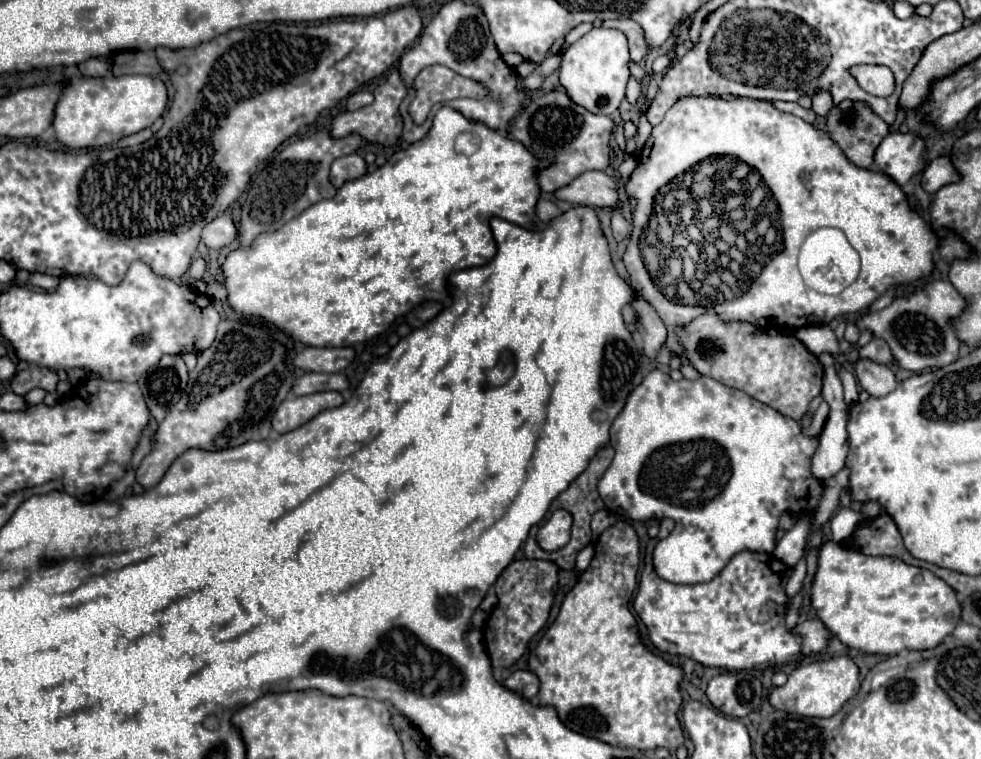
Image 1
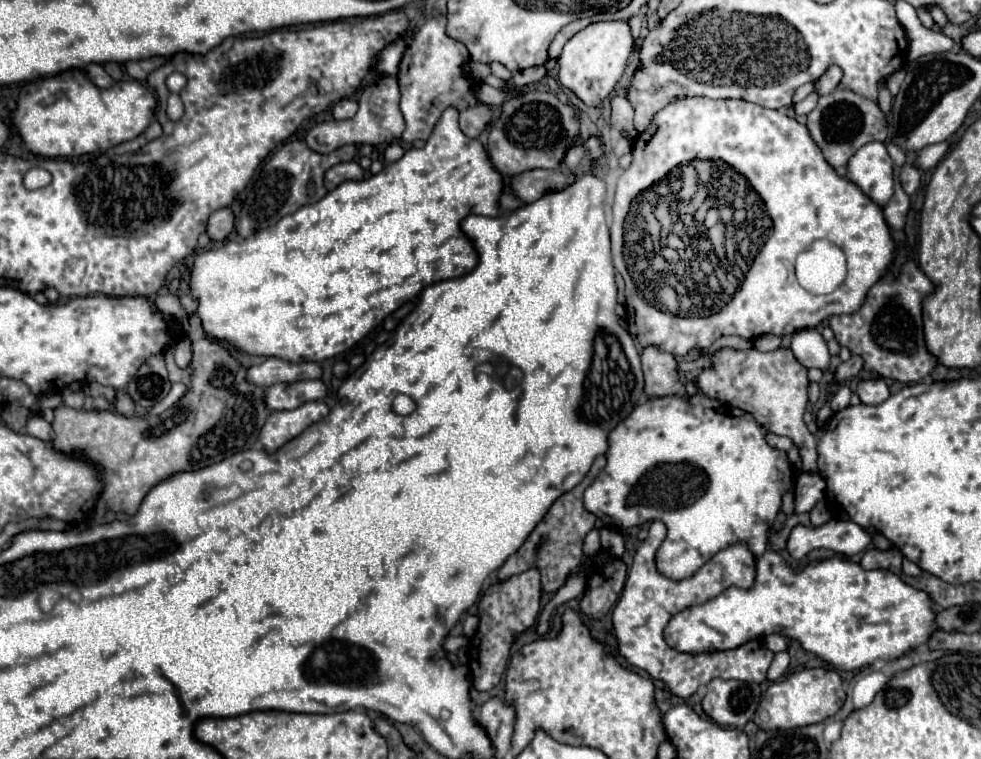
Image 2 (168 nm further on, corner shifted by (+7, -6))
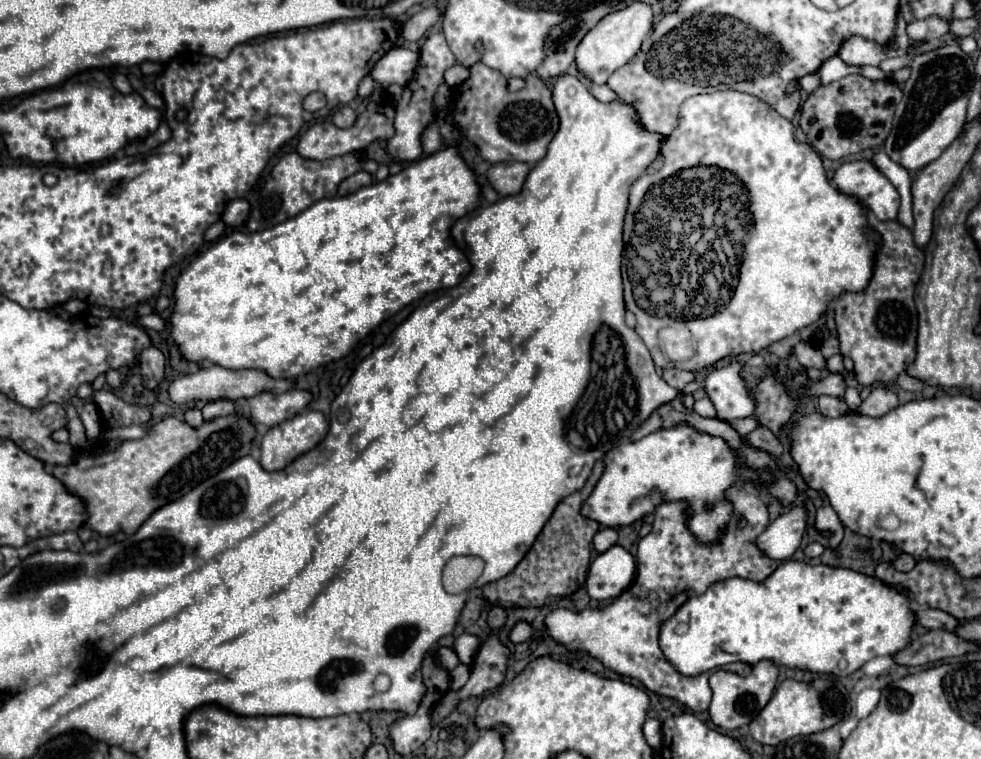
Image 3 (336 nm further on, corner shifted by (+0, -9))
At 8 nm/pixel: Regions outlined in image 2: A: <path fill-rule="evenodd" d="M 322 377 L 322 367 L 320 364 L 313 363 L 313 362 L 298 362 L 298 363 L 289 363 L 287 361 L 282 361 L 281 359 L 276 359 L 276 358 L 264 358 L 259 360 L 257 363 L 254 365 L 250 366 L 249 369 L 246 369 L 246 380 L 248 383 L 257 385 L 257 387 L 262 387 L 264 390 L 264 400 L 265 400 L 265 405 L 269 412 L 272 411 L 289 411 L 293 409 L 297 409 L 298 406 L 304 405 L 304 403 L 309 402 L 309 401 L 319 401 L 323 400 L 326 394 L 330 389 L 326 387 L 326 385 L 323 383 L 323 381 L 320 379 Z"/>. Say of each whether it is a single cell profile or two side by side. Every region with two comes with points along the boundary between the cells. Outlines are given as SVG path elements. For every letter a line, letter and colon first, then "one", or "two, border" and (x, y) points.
A: two, border (319, 379), (301, 379), (295, 380), (292, 383), (275, 383), (268, 386), (265, 390)

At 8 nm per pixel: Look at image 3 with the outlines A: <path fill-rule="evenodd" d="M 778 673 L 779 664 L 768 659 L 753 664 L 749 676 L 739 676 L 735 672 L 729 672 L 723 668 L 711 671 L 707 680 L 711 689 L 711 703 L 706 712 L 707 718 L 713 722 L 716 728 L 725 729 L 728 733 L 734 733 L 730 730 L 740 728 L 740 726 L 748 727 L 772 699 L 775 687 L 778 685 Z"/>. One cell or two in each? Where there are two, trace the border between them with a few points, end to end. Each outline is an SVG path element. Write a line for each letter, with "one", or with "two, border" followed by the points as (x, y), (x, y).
A: one

